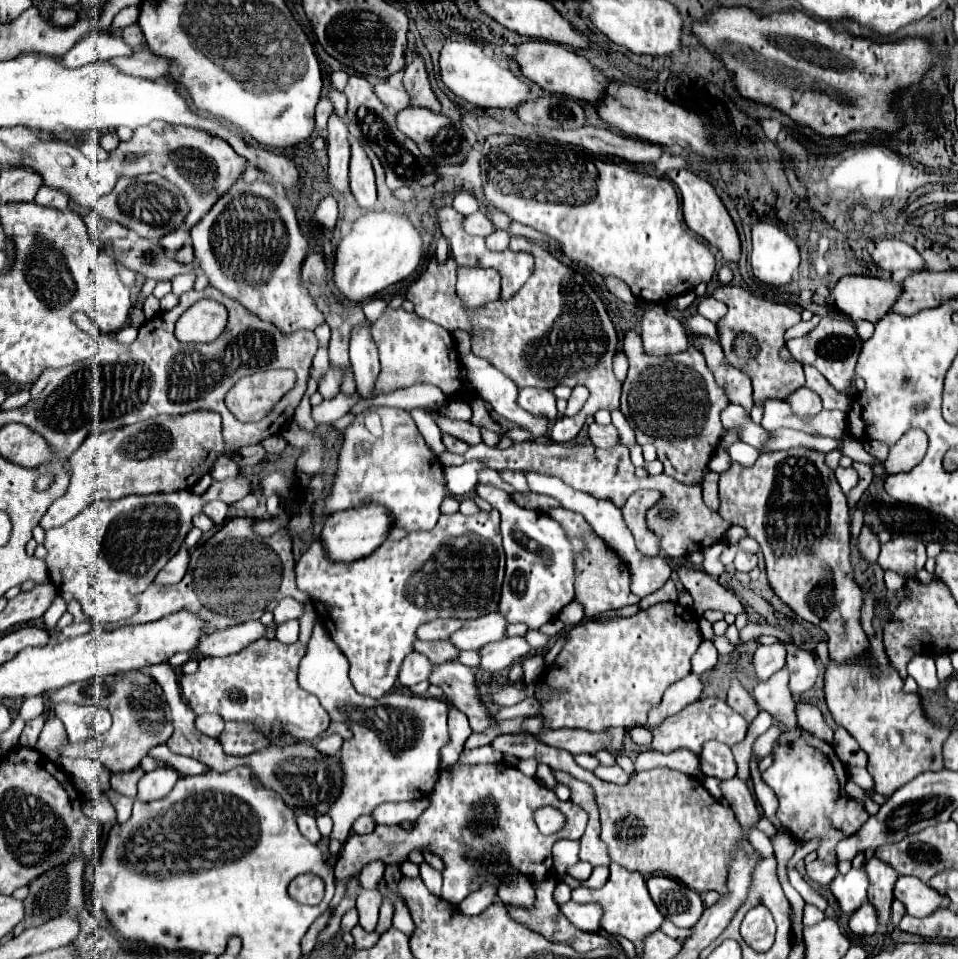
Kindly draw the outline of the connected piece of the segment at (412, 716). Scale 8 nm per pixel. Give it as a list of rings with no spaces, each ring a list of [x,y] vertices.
[[[317,621],[311,641],[307,645],[307,653],[299,665],[299,685],[311,687],[311,693],[319,697],[321,705],[331,715],[331,721],[347,721],[349,729],[353,731],[353,739],[345,741],[341,747],[341,765],[343,765],[343,775],[345,775],[343,789],[337,801],[333,803],[333,809],[329,809],[329,815],[333,819],[331,839],[337,839],[341,843],[349,837],[349,831],[355,819],[365,813],[371,813],[377,805],[389,803],[389,801],[397,803],[397,801],[429,797],[441,773],[441,749],[451,741],[449,729],[447,729],[449,707],[445,701],[425,697],[425,695],[403,695],[403,693],[387,693],[381,699],[371,699],[371,697],[359,695],[353,689],[347,671],[349,671],[347,657],[337,649],[329,633]]]

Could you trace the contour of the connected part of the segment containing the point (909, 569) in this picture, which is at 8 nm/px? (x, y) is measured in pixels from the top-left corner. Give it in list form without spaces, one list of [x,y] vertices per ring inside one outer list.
[[[899,534],[881,545],[877,563],[897,573],[915,573],[925,565],[925,559],[927,555],[923,541],[919,541],[917,537]]]

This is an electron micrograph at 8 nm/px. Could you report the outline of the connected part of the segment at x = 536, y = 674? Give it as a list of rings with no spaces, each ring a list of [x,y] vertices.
[[[537,655],[537,657],[527,657],[527,659],[521,661],[521,665],[523,665],[523,671],[525,671],[523,675],[525,675],[525,681],[527,681],[527,683],[537,681],[537,679],[541,677],[543,669],[545,669],[544,658],[541,655]]]

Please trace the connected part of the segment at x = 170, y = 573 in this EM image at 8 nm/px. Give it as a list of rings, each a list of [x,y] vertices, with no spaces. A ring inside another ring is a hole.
[[[179,549],[179,553],[173,557],[173,561],[169,561],[165,565],[165,569],[161,569],[161,573],[153,579],[153,585],[175,585],[183,579],[185,571],[187,571],[187,563],[189,563],[189,553],[187,549]]]

